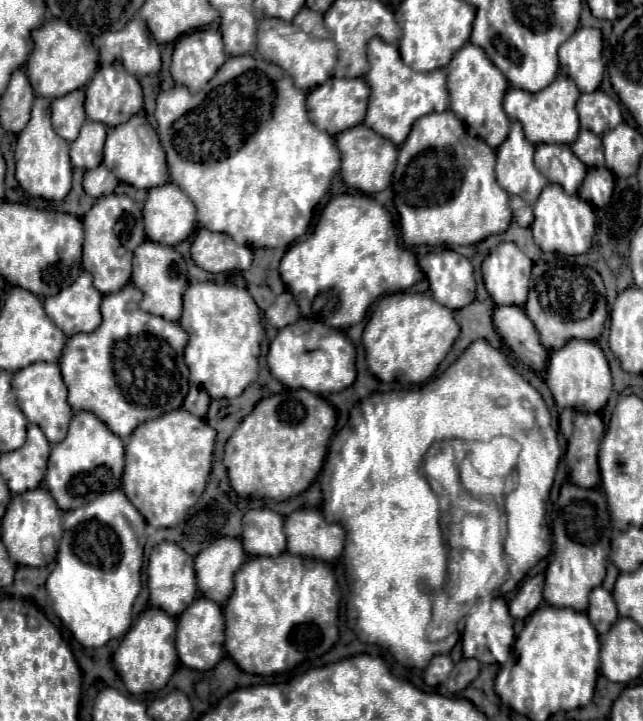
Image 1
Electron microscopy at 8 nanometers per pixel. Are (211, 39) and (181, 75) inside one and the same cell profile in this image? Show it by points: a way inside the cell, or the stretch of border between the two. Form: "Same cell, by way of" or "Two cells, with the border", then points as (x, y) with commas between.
Same cell, by way of (209, 57), (202, 65), (202, 77)

